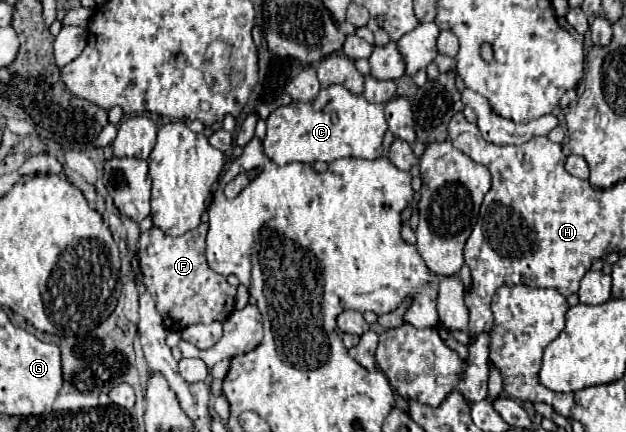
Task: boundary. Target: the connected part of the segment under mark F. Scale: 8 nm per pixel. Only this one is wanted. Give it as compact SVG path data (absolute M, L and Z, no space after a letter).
M200 223L196 229L180 237L164 235L158 227L140 233L138 261L144 287L152 295L168 331L182 331L184 327L194 323L224 321L234 311L236 287L232 287L224 275L214 273L206 263L206 231L208 225Z

